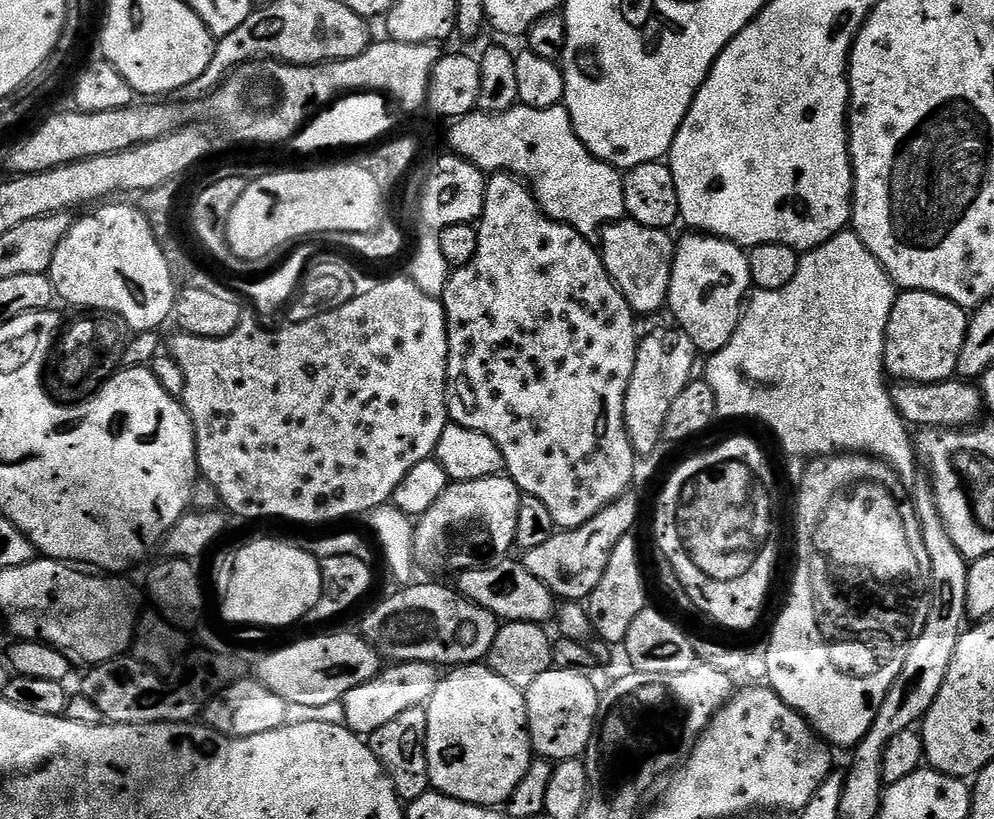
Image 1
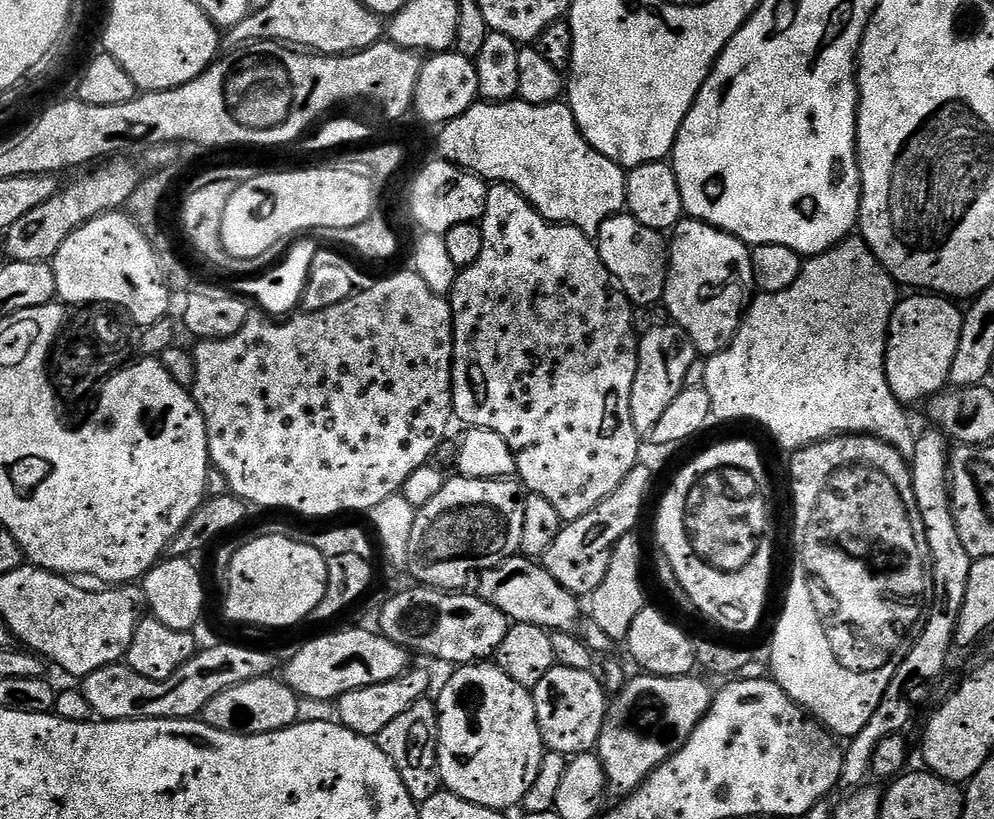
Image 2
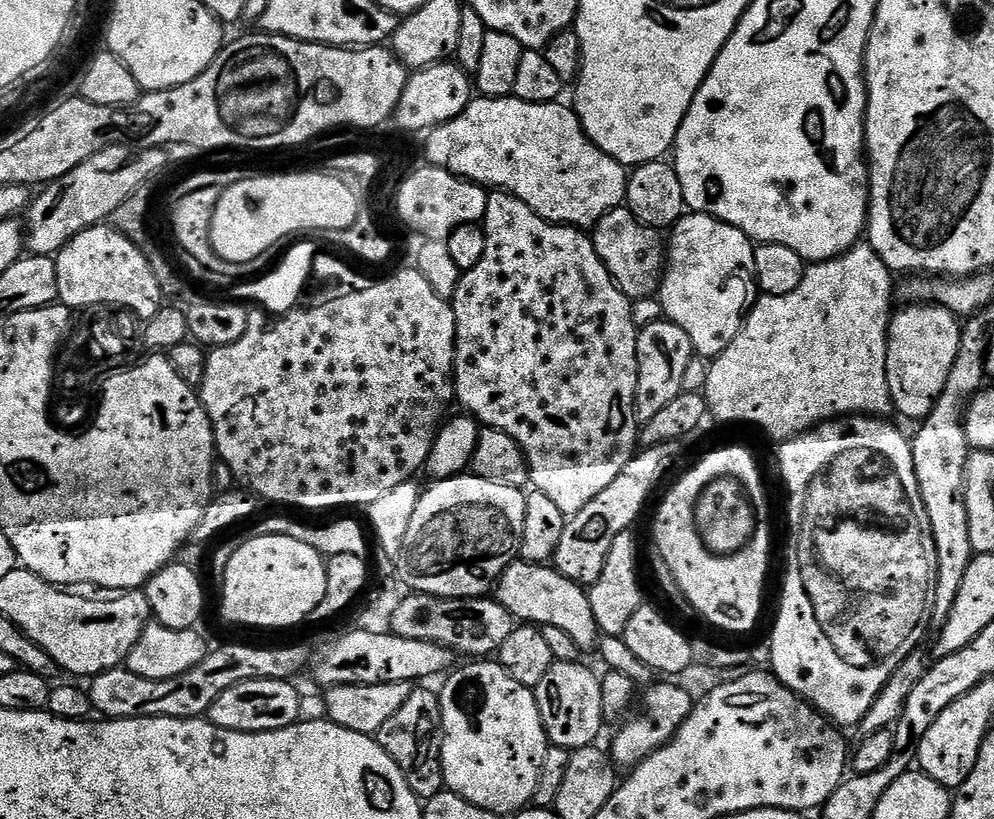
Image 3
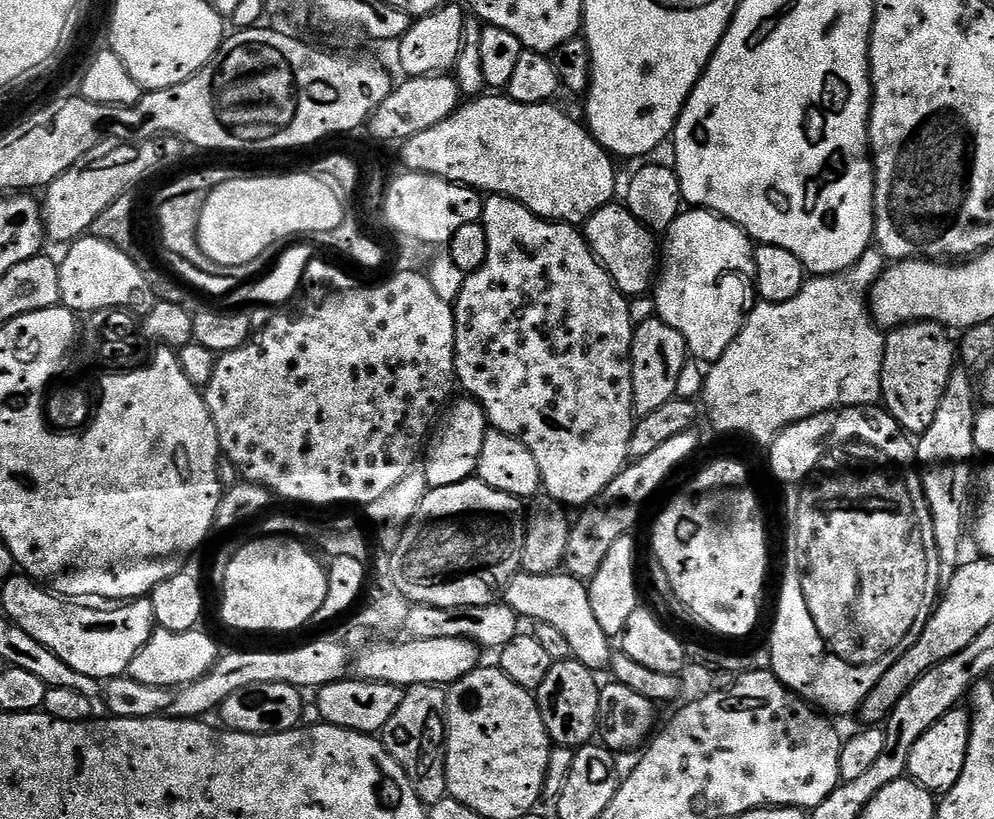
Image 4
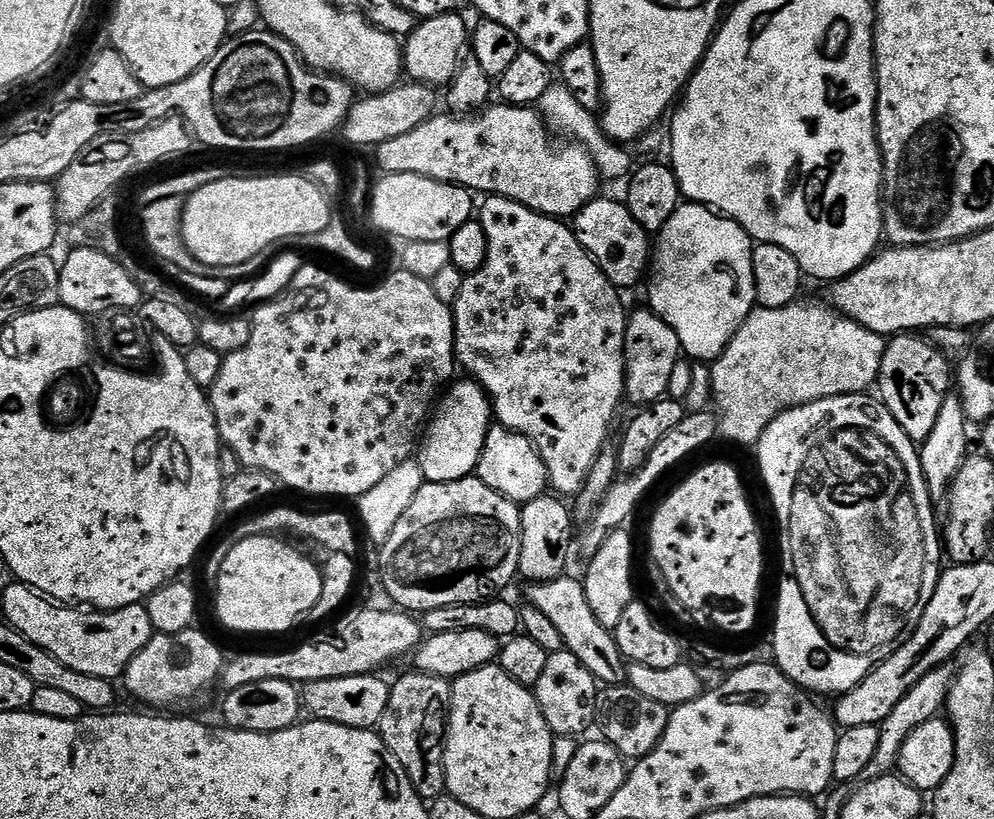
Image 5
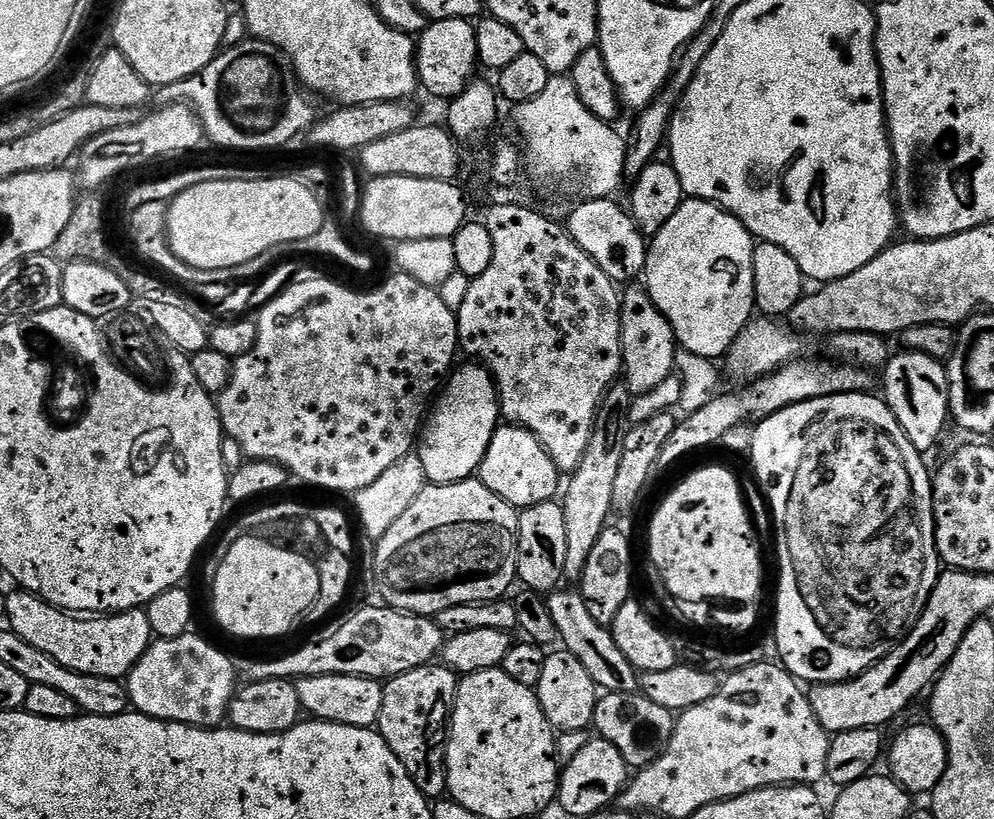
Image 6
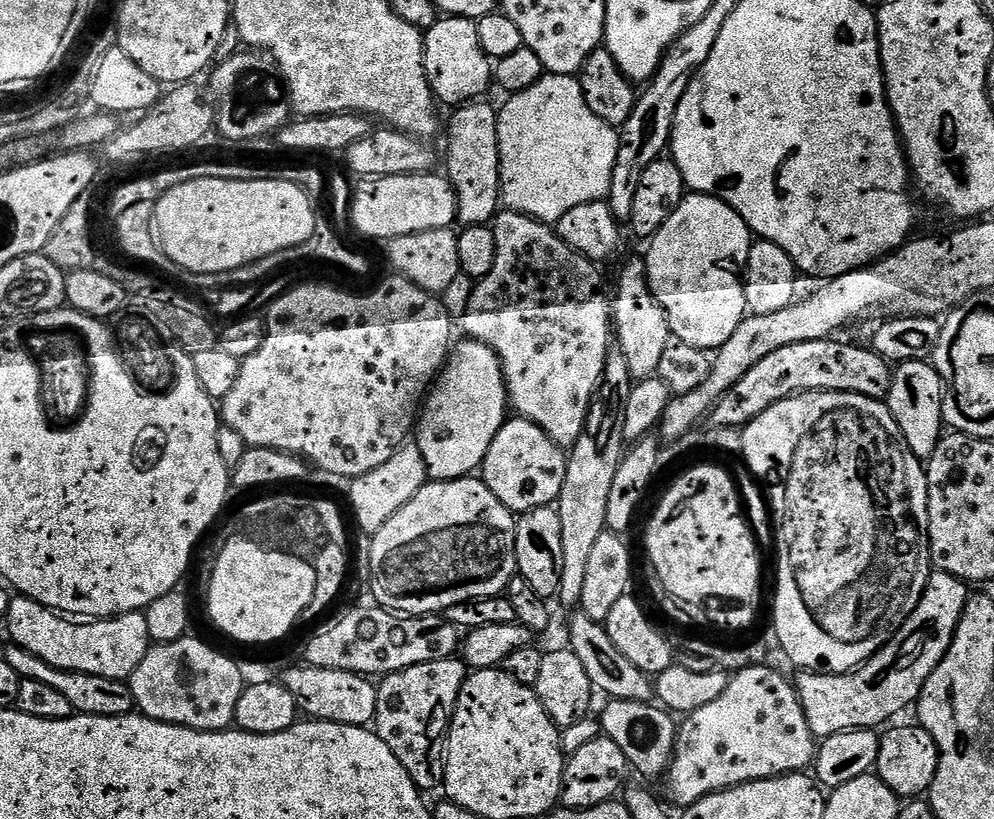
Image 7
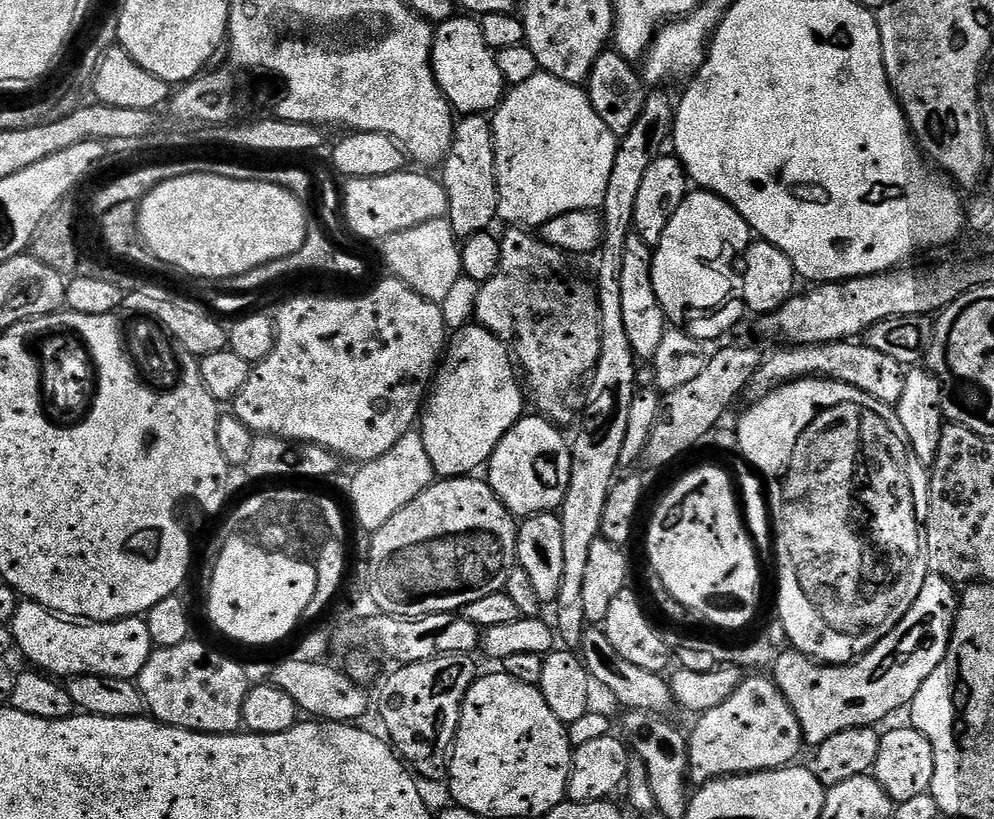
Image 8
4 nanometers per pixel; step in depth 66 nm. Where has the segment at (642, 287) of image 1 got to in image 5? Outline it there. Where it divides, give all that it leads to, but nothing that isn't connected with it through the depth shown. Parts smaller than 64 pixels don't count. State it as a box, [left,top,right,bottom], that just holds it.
[570,200,654,289]

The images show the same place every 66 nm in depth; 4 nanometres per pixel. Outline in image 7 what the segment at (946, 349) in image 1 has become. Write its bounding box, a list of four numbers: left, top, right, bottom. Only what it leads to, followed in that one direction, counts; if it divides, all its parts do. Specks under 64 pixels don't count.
[886,360,945,462]

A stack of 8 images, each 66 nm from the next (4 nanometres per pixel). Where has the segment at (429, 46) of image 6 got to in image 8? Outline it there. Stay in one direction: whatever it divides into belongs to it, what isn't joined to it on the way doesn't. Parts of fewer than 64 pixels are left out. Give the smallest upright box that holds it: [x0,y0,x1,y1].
[432,14,506,116]

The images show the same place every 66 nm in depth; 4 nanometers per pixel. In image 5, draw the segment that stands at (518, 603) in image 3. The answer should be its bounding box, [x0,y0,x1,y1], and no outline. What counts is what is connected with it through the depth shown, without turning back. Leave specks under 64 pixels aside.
[526,574,626,686]

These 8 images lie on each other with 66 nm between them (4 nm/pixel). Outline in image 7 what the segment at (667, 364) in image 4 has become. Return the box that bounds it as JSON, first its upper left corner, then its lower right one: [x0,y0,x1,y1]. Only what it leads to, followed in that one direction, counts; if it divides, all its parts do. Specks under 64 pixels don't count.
[612,259,670,381]

